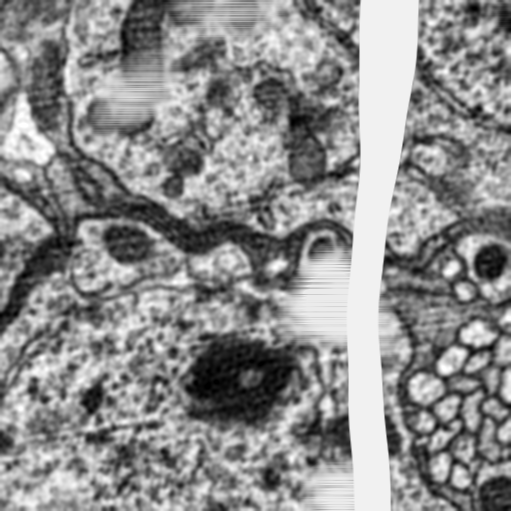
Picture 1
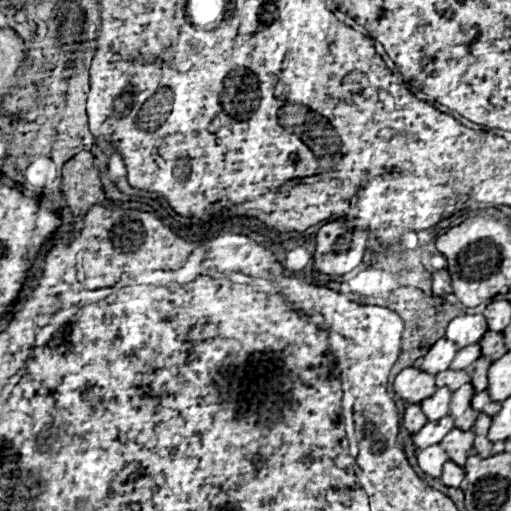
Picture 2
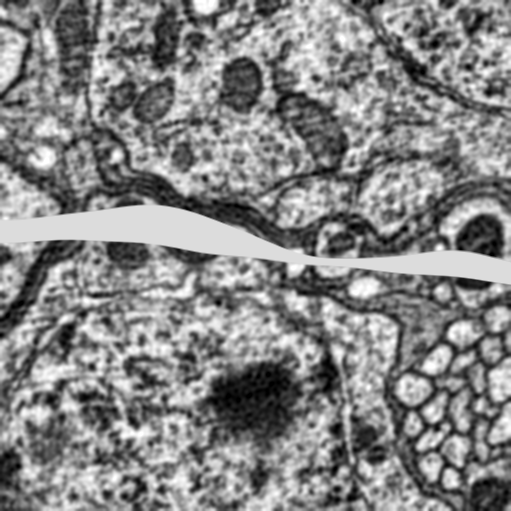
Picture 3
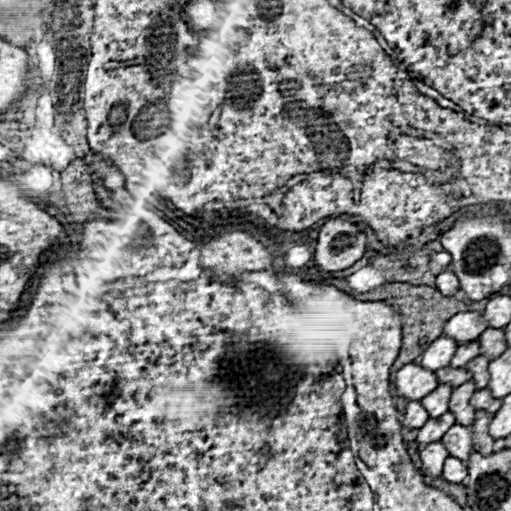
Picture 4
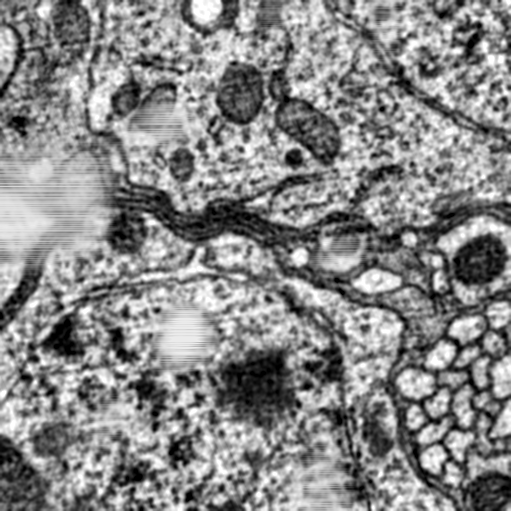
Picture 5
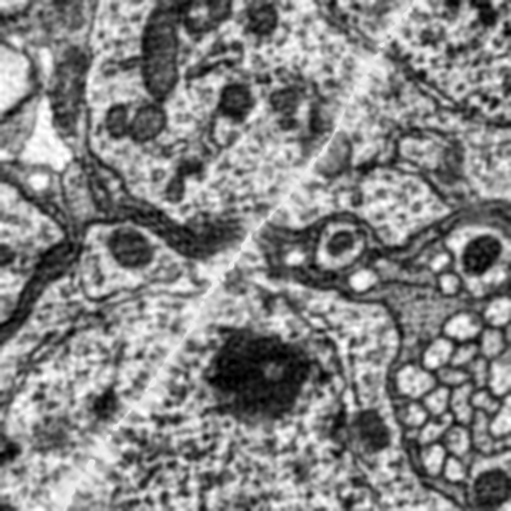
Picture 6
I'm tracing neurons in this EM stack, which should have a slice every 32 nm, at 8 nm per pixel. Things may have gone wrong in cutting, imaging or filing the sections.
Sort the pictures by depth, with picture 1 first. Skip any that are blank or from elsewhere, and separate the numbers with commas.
1, 6, 4, 3, 2, 5

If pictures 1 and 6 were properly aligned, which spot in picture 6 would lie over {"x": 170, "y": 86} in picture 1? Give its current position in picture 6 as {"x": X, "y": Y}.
{"x": 183, "y": 92}

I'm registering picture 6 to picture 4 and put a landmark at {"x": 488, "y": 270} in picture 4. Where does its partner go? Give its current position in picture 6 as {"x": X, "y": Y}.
{"x": 489, "y": 269}

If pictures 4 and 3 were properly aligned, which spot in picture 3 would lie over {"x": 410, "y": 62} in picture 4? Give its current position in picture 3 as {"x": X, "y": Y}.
{"x": 408, "y": 51}

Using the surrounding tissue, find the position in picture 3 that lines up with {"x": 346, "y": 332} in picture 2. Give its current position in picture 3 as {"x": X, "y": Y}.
{"x": 346, "y": 339}

